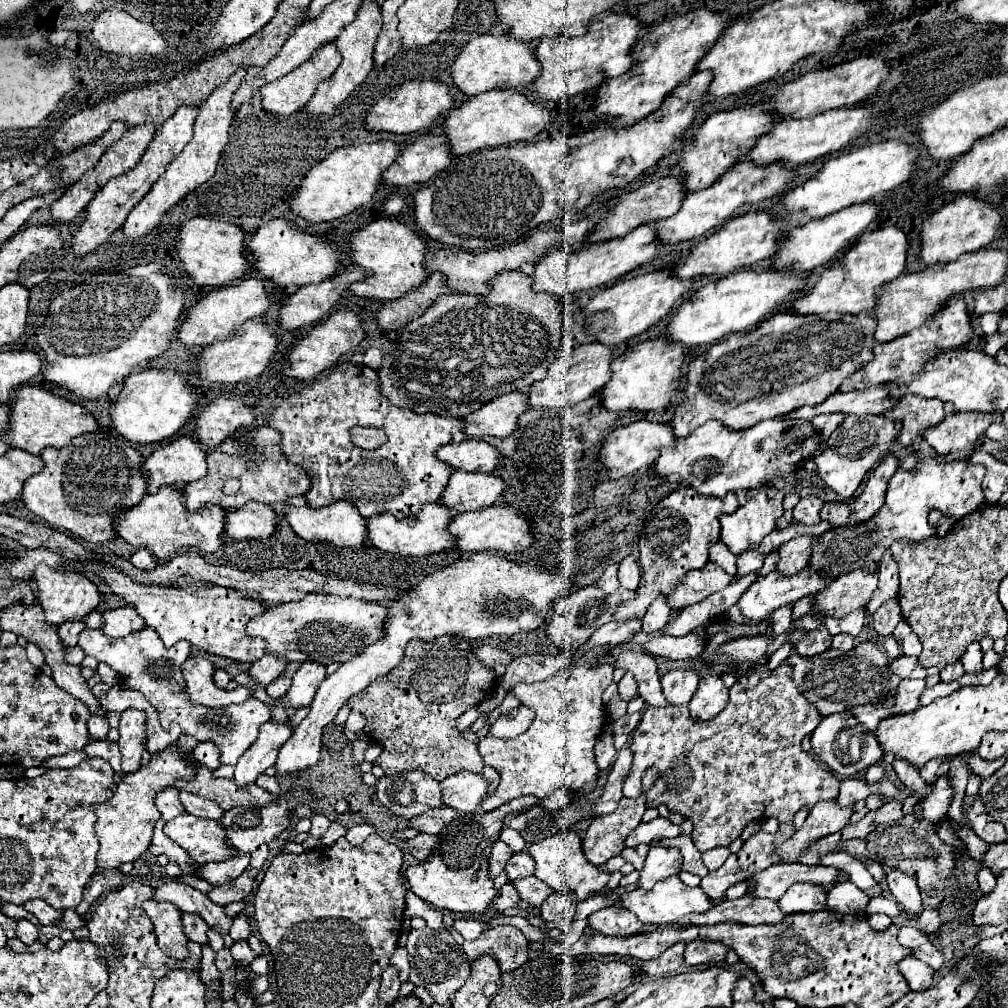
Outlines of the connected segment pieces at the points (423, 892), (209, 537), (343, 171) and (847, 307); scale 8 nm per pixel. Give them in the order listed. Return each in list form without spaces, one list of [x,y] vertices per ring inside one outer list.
[[[522,796],[522,798],[514,798],[508,804],[492,810],[492,812],[484,812],[480,816],[480,812],[476,814],[464,814],[464,818],[454,820],[452,824],[448,824],[444,834],[438,834],[440,842],[438,846],[432,850],[430,858],[426,862],[418,862],[416,866],[406,868],[406,878],[410,882],[410,890],[420,896],[424,902],[436,906],[438,910],[450,910],[450,912],[458,912],[458,914],[480,914],[484,912],[490,902],[498,896],[498,890],[492,884],[492,878],[488,874],[488,858],[490,858],[490,850],[494,846],[494,842],[498,842],[500,832],[502,832],[502,822],[506,818],[506,814],[510,812],[526,812],[530,808],[534,808],[538,804],[538,798],[534,796]]]
[[[160,488],[152,496],[144,496],[134,508],[122,512],[114,520],[116,534],[135,547],[151,548],[159,561],[166,561],[186,548],[196,548],[200,552],[216,552],[222,546],[222,532],[226,519],[226,510],[214,504],[190,512],[187,508],[176,508],[174,504],[182,502],[182,494],[176,488]]]
[[[388,140],[374,144],[356,144],[330,152],[322,162],[306,172],[302,184],[296,188],[298,192],[292,194],[292,214],[302,218],[306,224],[318,224],[354,212],[362,204],[370,202],[372,194],[382,182],[382,172],[394,162],[398,152],[400,146]]]
[[[886,226],[880,230],[864,232],[854,248],[850,246],[844,250],[842,258],[828,268],[822,270],[818,282],[810,292],[800,292],[800,296],[792,302],[790,312],[808,316],[808,314],[860,314],[872,312],[876,304],[876,288],[884,282],[898,278],[906,268],[906,248],[908,240],[906,234],[898,228]]]

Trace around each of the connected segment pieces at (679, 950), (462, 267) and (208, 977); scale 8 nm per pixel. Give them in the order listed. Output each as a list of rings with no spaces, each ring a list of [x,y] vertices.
[[[678,942],[670,950],[666,950],[662,956],[658,956],[654,960],[648,960],[644,964],[646,974],[652,976],[652,978],[674,974],[682,966],[682,962],[684,962],[684,946],[686,946],[684,942]]]
[[[584,218],[576,224],[572,224],[568,228],[568,232],[564,232],[560,226],[556,228],[550,228],[550,230],[540,230],[536,232],[532,238],[520,242],[520,244],[514,244],[514,246],[508,246],[508,248],[502,248],[502,250],[488,250],[488,252],[482,252],[482,254],[472,254],[472,252],[466,252],[466,250],[456,250],[456,248],[440,248],[436,252],[428,252],[426,254],[426,270],[428,272],[440,272],[446,276],[446,286],[450,290],[456,290],[456,292],[464,292],[464,294],[486,294],[490,292],[490,288],[486,286],[486,282],[494,276],[494,274],[500,274],[502,270],[518,270],[524,262],[532,262],[536,264],[538,260],[542,260],[544,252],[548,252],[552,248],[552,244],[556,242],[558,246],[562,244],[570,244],[572,250],[584,246],[584,232],[588,232],[588,228],[596,222],[598,218]]]
[[[202,944],[202,962],[200,962],[200,978],[202,982],[212,982],[218,990],[222,988],[222,980],[220,980],[220,972],[218,968],[214,966],[214,958],[216,958],[216,952],[212,950],[210,944]]]

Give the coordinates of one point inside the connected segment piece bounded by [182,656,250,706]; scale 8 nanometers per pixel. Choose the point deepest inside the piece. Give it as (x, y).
(197, 672)

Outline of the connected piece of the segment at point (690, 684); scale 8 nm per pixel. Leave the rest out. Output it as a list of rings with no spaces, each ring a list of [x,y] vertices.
[[[676,668],[662,676],[664,696],[670,704],[688,704],[696,694],[700,684],[700,676],[692,668]]]

